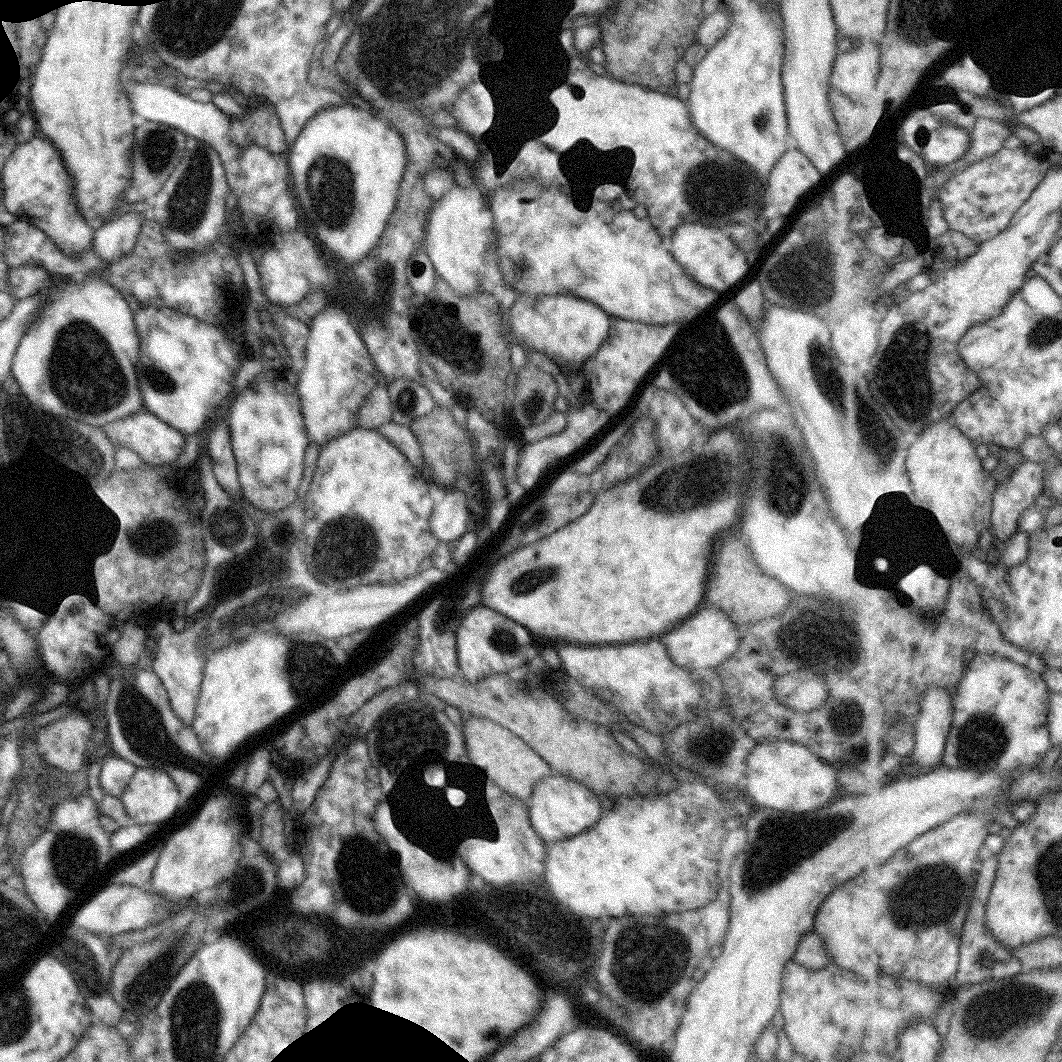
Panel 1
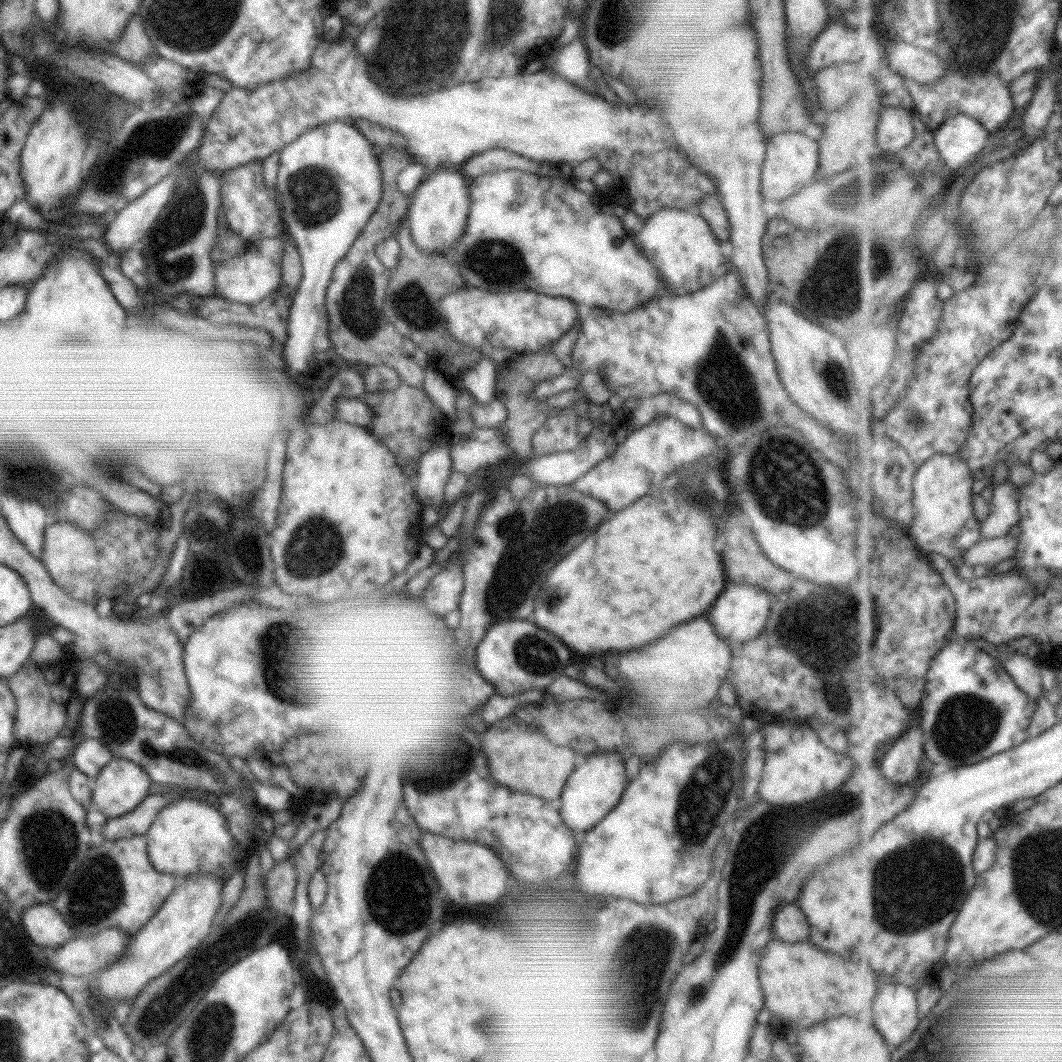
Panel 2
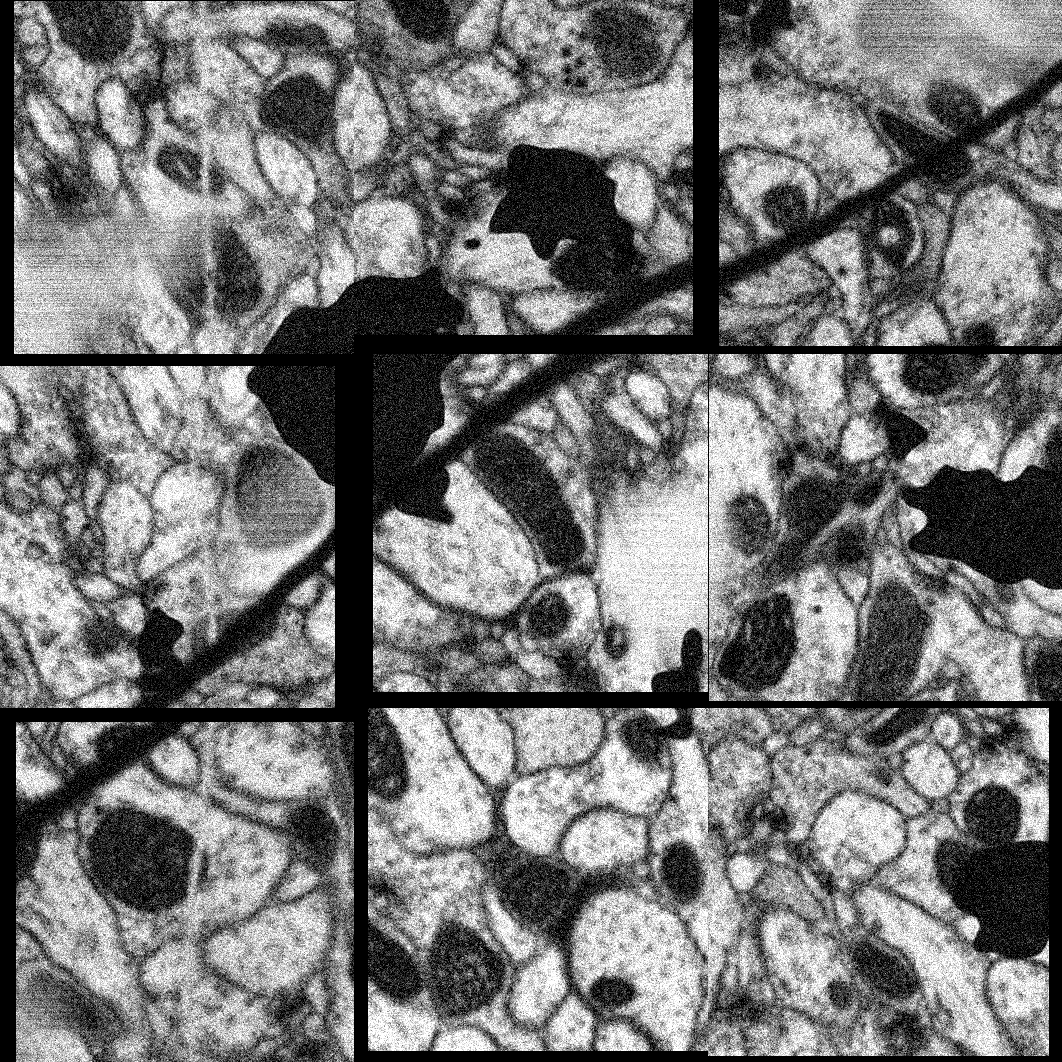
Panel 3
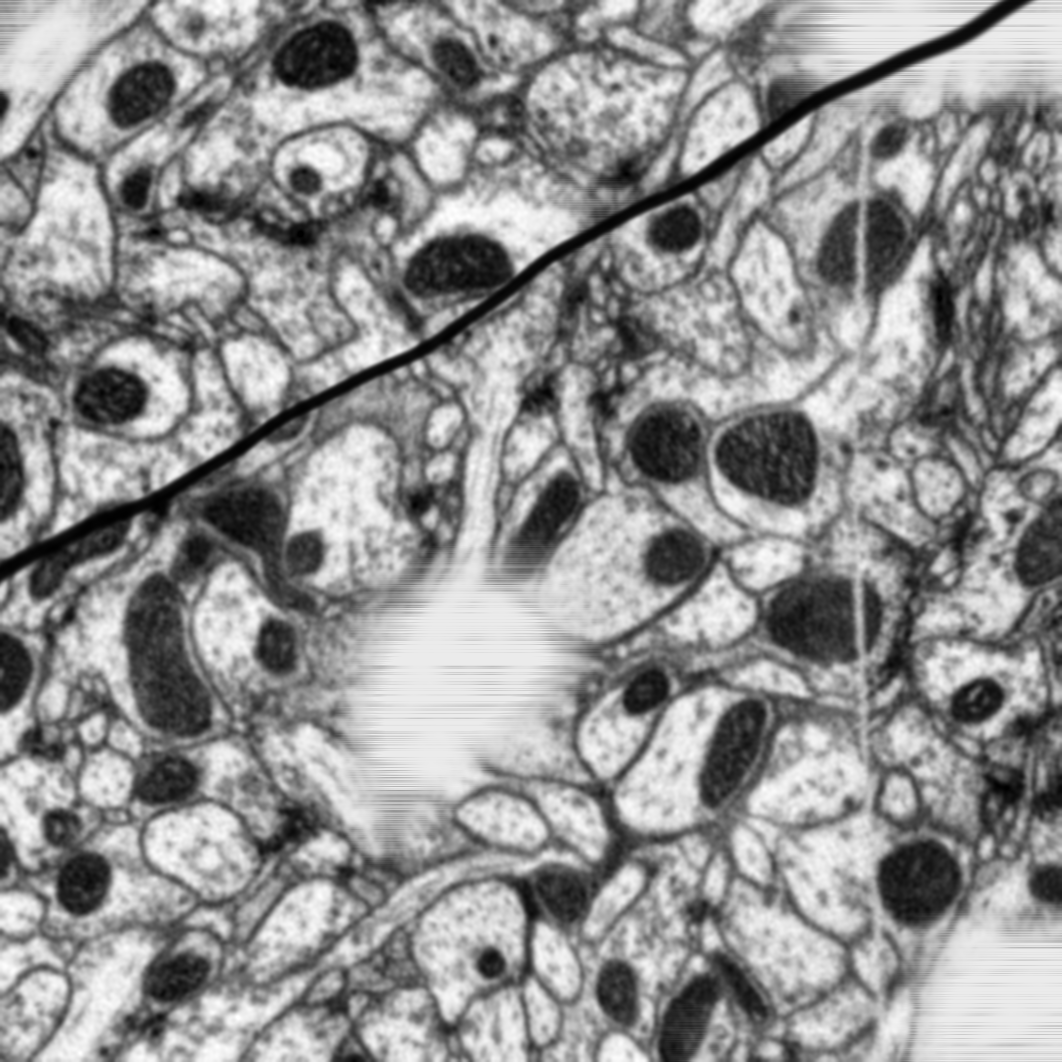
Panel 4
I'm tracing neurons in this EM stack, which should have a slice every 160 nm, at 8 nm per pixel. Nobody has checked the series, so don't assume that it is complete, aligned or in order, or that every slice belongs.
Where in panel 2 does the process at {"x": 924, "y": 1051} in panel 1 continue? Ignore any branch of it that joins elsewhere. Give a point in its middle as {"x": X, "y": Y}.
{"x": 895, "y": 1013}

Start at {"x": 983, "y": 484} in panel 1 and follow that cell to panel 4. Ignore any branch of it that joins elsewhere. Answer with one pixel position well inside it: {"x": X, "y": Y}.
{"x": 940, "y": 483}

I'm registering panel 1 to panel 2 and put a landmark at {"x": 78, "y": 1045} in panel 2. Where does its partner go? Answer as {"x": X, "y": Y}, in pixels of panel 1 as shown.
{"x": 72, "y": 1004}

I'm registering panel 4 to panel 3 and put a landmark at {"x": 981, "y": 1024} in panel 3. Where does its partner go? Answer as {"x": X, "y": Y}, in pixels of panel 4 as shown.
{"x": 78, "y": 1039}

